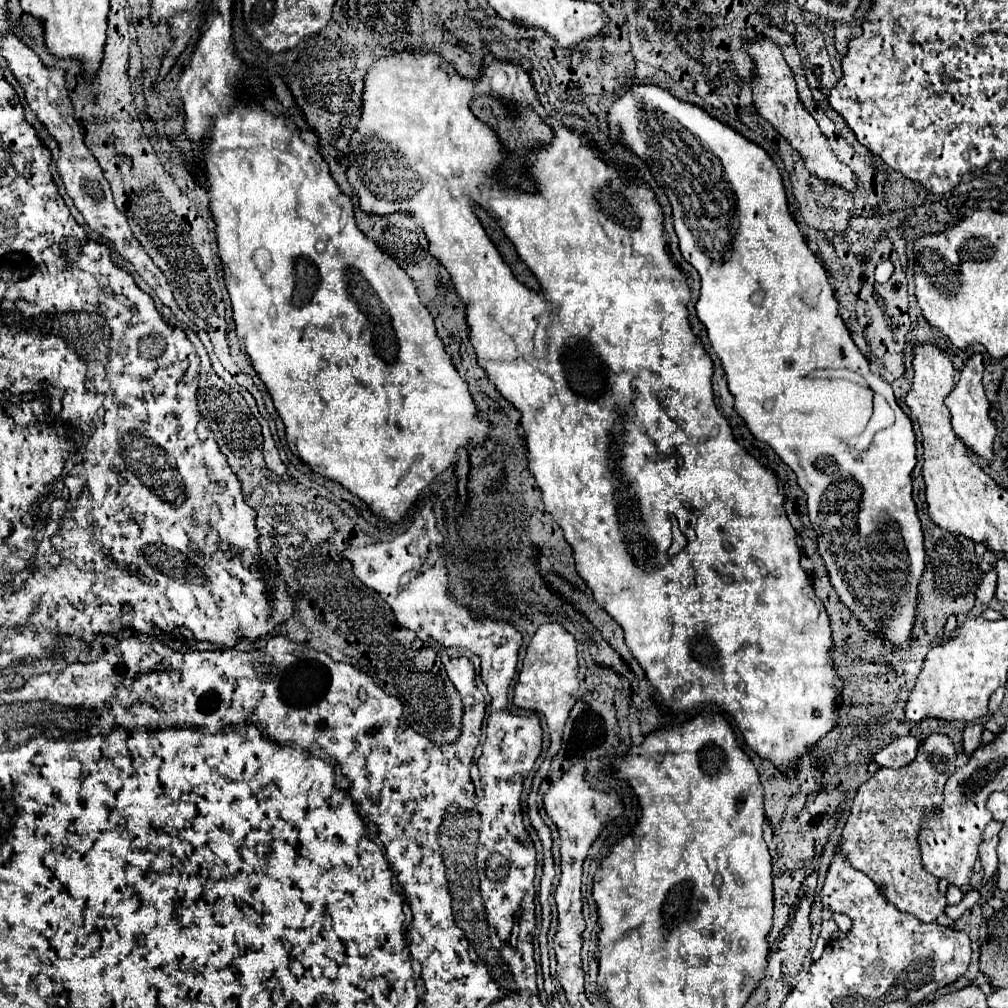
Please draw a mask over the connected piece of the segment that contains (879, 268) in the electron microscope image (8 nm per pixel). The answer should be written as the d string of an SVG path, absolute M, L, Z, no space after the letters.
M890 261L878 263L878 265L876 265L876 281L878 281L878 283L886 283L886 281L890 279L892 271L894 271L894 265L892 265Z

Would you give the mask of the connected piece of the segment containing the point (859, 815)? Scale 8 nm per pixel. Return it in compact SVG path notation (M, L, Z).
M928 737L920 745L914 763L902 769L880 769L860 785L838 843L838 849L844 851L854 869L884 887L886 899L890 899L898 911L912 913L924 923L936 921L948 903L946 895L938 891L938 879L922 867L916 837L924 813L944 799L944 785L956 771L954 759L956 751L950 737Z

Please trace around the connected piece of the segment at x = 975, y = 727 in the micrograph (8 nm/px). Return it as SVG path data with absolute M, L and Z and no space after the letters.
M966 723L964 739L962 739L962 749L964 749L966 757L980 745L980 733L982 731L984 731L982 723Z

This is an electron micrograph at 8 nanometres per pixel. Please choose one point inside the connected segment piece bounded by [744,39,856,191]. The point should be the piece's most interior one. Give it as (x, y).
(775, 95)

